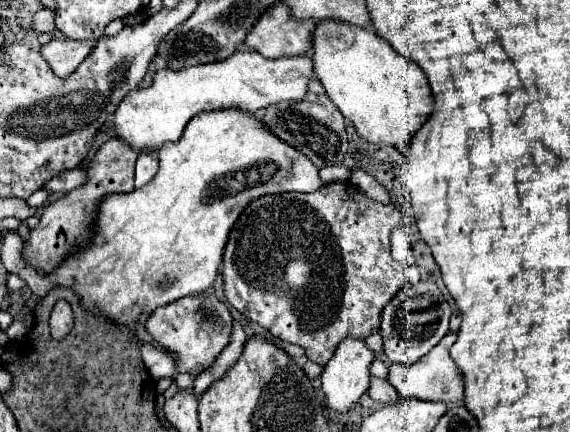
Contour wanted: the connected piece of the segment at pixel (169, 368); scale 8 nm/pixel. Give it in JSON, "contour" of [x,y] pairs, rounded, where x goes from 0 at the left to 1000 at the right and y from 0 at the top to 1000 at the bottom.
{"contour":[[[251,796],[247,826],[253,831],[253,845],[270,877],[277,873],[302,873],[309,868],[309,831],[288,810],[279,813],[263,796]]]}

